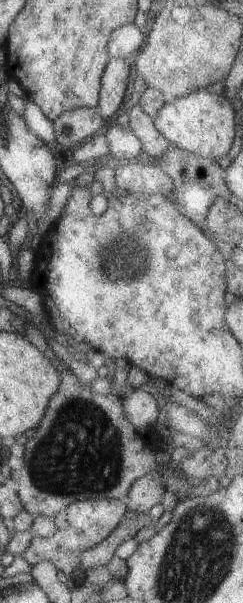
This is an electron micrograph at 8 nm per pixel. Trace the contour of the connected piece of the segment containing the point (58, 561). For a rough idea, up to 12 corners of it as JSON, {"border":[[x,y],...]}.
{"border":[[115,498],[71,502],[67,527],[33,534],[21,556],[50,561],[76,582],[80,553],[103,541],[127,509]]}

